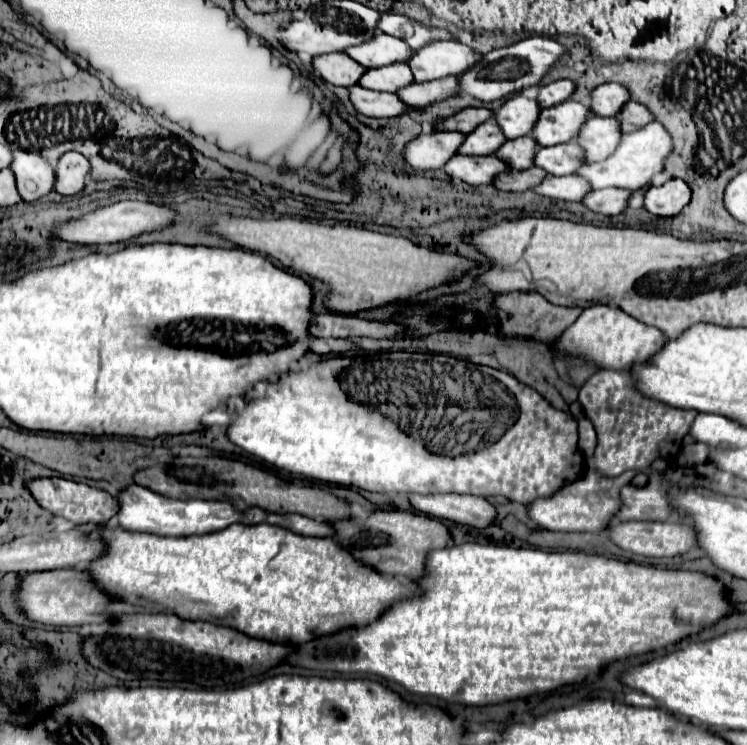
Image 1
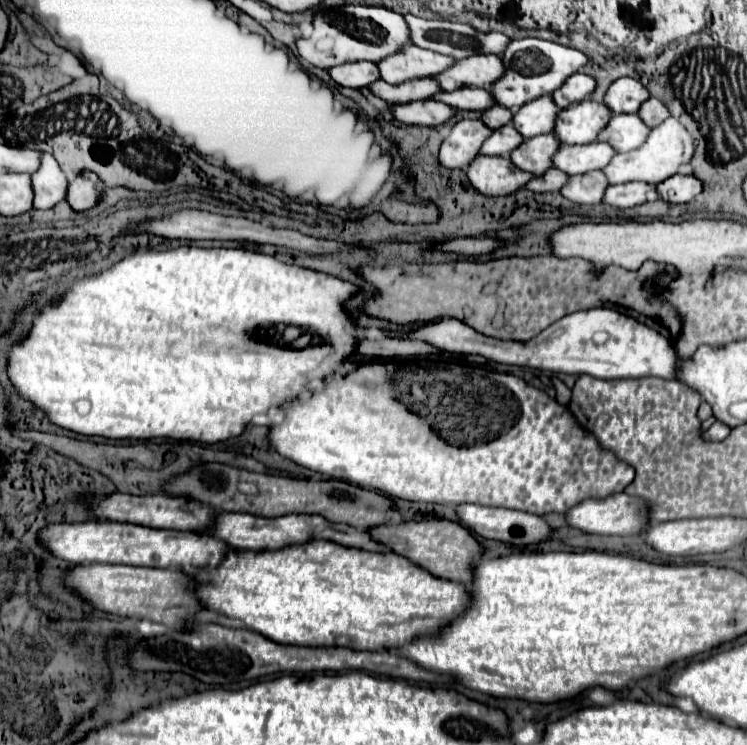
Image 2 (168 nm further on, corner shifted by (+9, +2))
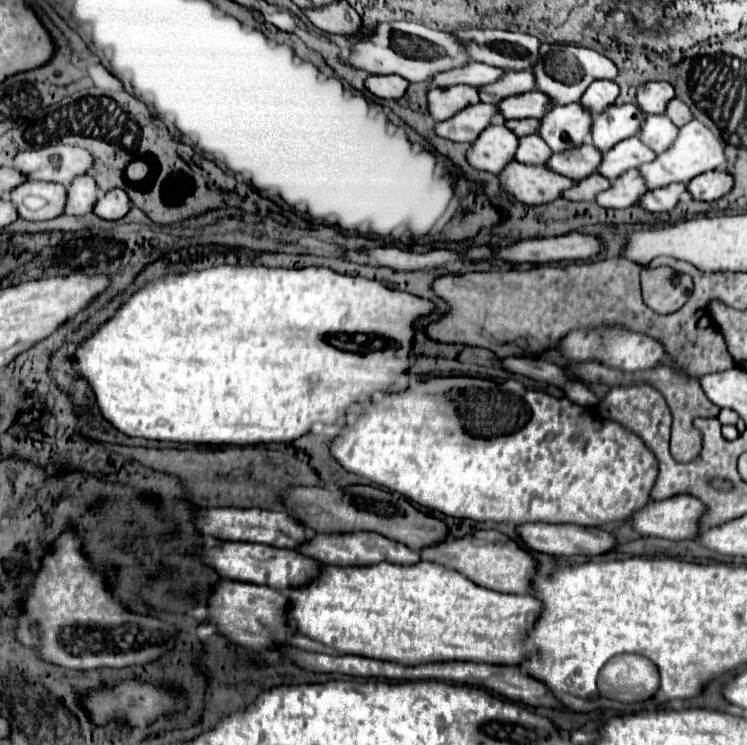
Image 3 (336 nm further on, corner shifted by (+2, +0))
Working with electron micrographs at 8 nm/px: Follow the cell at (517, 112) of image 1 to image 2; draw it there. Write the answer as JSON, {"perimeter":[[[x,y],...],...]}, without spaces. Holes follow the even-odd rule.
{"perimeter":[[[543,95],[539,99],[533,99],[531,103],[525,103],[519,107],[517,113],[513,113],[513,127],[523,135],[525,139],[539,133],[551,133],[557,117],[557,107],[549,95]]]}

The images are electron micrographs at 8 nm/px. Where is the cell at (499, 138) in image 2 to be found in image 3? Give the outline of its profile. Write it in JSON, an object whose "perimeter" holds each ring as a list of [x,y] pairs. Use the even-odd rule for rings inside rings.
{"perimeter":[[[528,135],[520,139],[516,161],[524,165],[546,165],[546,161],[552,157],[552,149],[544,143],[538,135]]]}

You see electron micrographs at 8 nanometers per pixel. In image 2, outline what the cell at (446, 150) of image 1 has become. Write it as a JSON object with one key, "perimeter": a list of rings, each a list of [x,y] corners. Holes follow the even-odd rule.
{"perimeter":[[[463,119],[455,123],[451,133],[441,143],[439,163],[451,169],[465,169],[477,157],[477,151],[487,135],[491,135],[491,129],[485,127],[479,119]]]}

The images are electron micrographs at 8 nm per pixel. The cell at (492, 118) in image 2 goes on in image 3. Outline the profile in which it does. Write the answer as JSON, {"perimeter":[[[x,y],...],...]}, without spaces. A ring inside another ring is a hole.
{"perimeter":[[[514,119],[514,121],[506,121],[506,127],[512,133],[516,133],[518,137],[526,137],[526,135],[538,133],[538,125],[540,125],[540,119]]]}

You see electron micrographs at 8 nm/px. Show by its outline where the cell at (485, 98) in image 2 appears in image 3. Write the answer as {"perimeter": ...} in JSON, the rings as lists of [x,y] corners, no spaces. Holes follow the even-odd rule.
{"perimeter":[[[532,91],[500,101],[498,109],[504,119],[542,119],[550,111],[550,97],[546,97],[542,91]]]}

